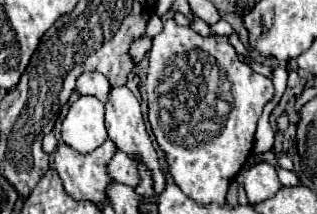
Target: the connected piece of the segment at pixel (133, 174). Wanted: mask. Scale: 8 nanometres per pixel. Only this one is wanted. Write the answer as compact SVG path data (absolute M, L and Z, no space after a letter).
M119 148L115 150L113 158L107 162L107 176L119 184L127 184L127 186L137 184L137 168L133 168L131 158Z

